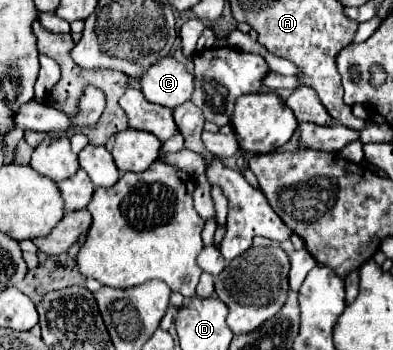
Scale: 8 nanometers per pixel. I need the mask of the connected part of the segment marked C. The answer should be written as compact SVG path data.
M165 57L143 73L141 91L149 103L175 109L191 99L193 75L177 59Z

